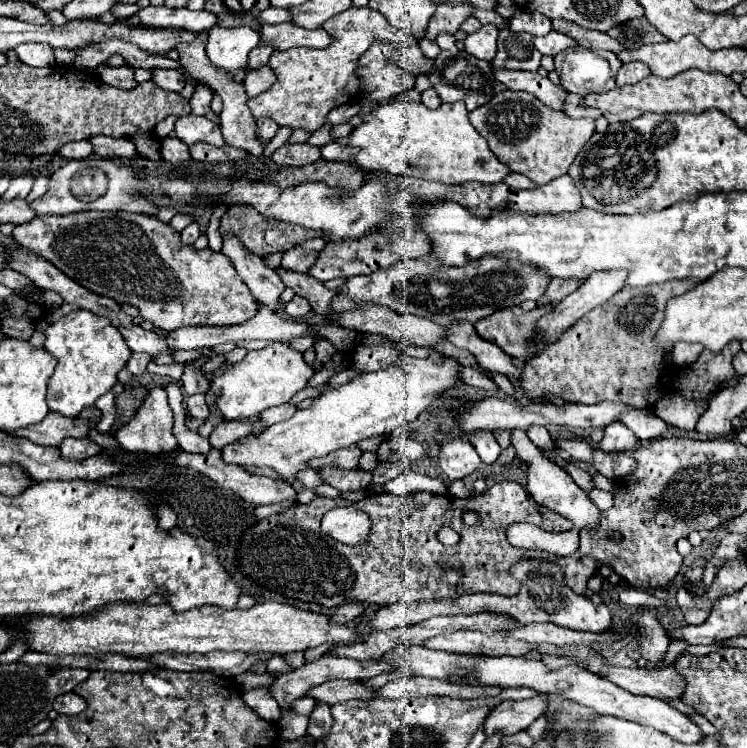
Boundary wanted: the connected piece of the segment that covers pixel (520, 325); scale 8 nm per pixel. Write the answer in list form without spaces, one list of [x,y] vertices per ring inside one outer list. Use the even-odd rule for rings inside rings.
[[[541,304],[531,312],[521,310],[519,306],[505,308],[487,316],[475,324],[475,330],[481,338],[497,344],[507,356],[523,360],[531,348],[527,348],[527,336],[531,336],[531,328],[535,328],[535,320],[545,316],[553,306]]]

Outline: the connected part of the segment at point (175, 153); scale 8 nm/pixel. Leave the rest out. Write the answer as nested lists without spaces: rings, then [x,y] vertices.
[[[165,137],[161,139],[164,139],[161,140],[161,155],[163,159],[171,162],[176,167],[177,164],[181,165],[191,160],[189,147],[184,142],[181,142],[176,137]]]

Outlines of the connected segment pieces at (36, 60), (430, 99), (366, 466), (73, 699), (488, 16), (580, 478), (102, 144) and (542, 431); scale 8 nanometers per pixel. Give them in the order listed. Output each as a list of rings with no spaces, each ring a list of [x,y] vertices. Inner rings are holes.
[[[19,44],[15,52],[17,58],[27,66],[55,66],[53,48],[49,44]]]
[[[429,88],[429,90],[425,90],[423,94],[421,94],[421,102],[427,106],[427,108],[439,108],[443,102],[441,102],[441,98],[439,98],[439,94],[433,90],[433,88]]]
[[[363,452],[359,459],[359,467],[367,472],[372,472],[378,465],[379,461],[376,453],[374,452]]]
[[[63,694],[63,696],[57,696],[55,702],[53,702],[53,708],[59,712],[59,714],[65,714],[65,716],[75,716],[75,714],[81,714],[85,708],[87,708],[87,702],[77,696],[77,694]]]
[[[473,8],[473,16],[475,16],[481,24],[495,24],[497,28],[507,28],[507,20],[501,18],[495,10],[475,10],[475,8]]]
[[[569,464],[569,466],[567,466],[567,474],[569,474],[569,476],[575,480],[575,484],[577,484],[581,490],[585,490],[585,492],[591,492],[591,490],[595,488],[591,474],[589,474],[589,472],[585,472],[585,470],[581,470],[579,466],[575,466],[575,464]]]
[[[95,136],[89,142],[93,144],[93,154],[97,154],[101,158],[133,158],[133,156],[137,156],[135,144],[129,138]]]
[[[537,425],[530,426],[527,430],[527,435],[537,447],[547,452],[549,456],[555,456],[551,436],[545,427]]]

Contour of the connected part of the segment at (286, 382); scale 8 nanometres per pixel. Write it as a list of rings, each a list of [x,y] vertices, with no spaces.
[[[273,342],[263,350],[247,352],[247,356],[225,370],[223,376],[213,378],[211,392],[217,396],[217,408],[225,420],[247,420],[271,406],[279,406],[291,400],[293,394],[303,390],[315,374],[303,358],[303,352],[291,348],[285,342]]]

